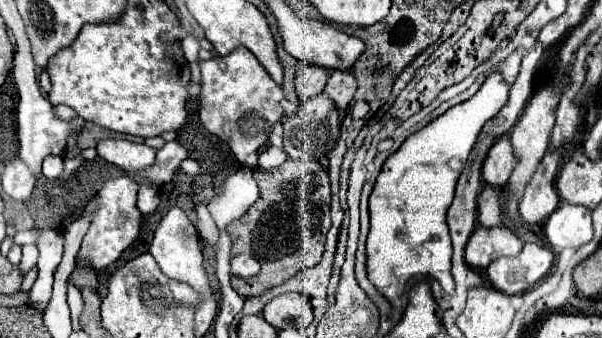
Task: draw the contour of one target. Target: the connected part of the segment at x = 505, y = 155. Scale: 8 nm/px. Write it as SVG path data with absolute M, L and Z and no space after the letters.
M503 136L493 144L483 162L485 184L491 188L503 188L505 182L509 180L513 164L515 164L515 154L511 148L511 140L509 136Z

